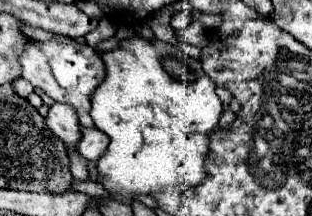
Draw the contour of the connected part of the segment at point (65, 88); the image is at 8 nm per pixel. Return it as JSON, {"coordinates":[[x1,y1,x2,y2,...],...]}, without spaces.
{"coordinates":[[54,35,50,41,36,41,36,39,26,39,26,47,22,55,18,57,22,65,22,77,30,81,34,87,42,89,48,97,60,103,70,103,76,107,80,125,92,127,92,117,90,117,90,95,94,89,104,81,104,63,98,53,94,53,92,47,80,45,78,41,64,37,64,35]]}

